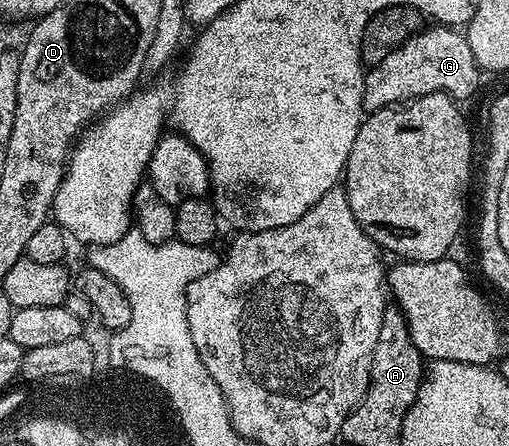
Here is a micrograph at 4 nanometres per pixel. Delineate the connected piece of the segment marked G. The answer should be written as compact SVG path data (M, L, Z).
M453 26L429 27L403 42L401 48L396 48L387 54L387 58L366 71L363 90L363 109L366 113L407 104L436 92L446 92L454 100L464 102L476 90L483 72L475 62L475 54L471 54L468 35Z

